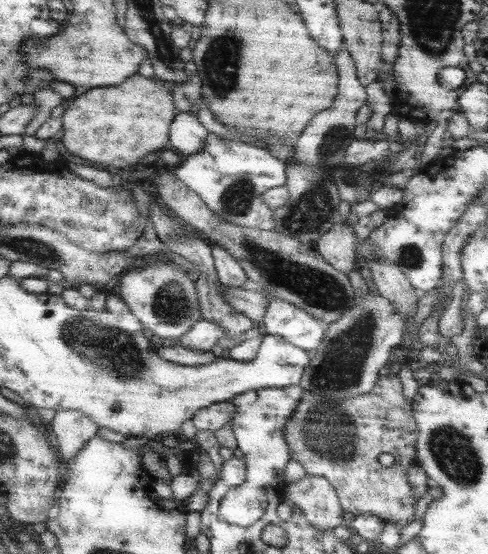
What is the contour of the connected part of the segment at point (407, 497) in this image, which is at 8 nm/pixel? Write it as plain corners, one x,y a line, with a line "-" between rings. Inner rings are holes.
383,372
368,393
343,400
320,398
315,393
302,390
293,412
286,418
283,436
290,459
300,464
308,475
322,477
334,488
342,512
352,515
366,513
392,523
398,530
412,521
414,502
412,490
406,481
406,469
416,465
415,423
410,400
402,395
401,383
394,372
-
380,453
390,453
394,463
382,467
378,462

